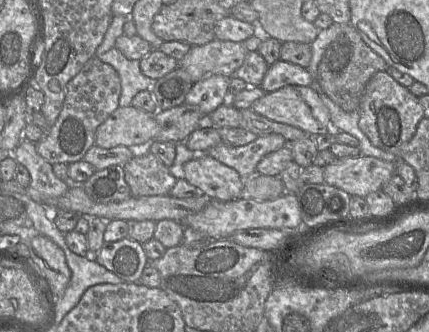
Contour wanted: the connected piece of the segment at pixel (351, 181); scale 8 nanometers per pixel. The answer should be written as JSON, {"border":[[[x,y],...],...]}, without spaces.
{"border":[[[359,155],[337,158],[323,170],[324,183],[345,191],[351,197],[365,198],[381,190],[396,173],[396,162]]]}

